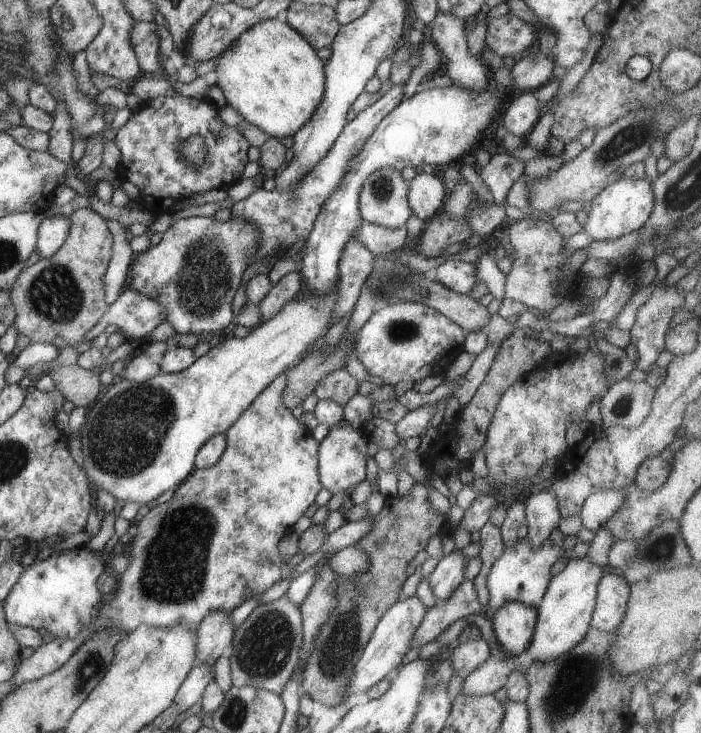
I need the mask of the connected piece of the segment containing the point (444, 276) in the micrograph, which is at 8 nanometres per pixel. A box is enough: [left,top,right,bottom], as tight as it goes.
[432,260,479,294]

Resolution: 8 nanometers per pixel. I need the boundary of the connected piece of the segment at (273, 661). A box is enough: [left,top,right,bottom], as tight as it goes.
[227,595,302,695]

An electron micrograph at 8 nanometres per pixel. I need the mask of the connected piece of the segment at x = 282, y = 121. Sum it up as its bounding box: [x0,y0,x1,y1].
[212,18,324,139]

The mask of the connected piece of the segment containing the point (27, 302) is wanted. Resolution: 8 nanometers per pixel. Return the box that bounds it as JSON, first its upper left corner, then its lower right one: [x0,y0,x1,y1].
[10,207,113,351]

